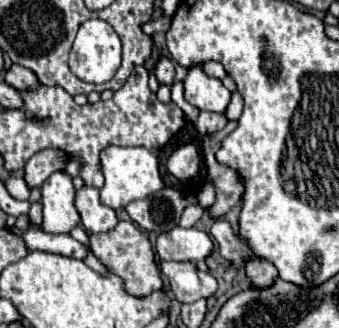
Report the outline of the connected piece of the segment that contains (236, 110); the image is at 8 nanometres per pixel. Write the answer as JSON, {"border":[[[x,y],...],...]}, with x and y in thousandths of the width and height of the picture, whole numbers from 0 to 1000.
{"border":[[[693,277],[687,284],[687,296],[681,296],[681,314],[676,314],[676,326],[670,326],[670,338],[664,338],[664,351],[676,357],[676,363],[705,363],[711,357],[711,345],[717,345],[717,302],[711,302],[711,290]]]}

